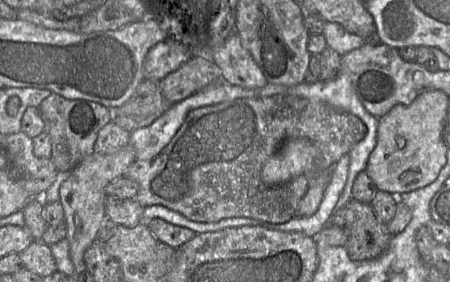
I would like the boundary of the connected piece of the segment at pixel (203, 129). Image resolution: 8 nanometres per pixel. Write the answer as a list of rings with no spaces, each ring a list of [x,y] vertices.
[[[273,95],[267,97],[238,98],[232,101],[221,102],[215,105],[204,106],[190,111],[172,140],[166,145],[162,151],[150,160],[136,160],[132,163],[122,177],[134,180],[139,185],[138,193],[134,198],[144,208],[151,205],[162,205],[172,211],[178,212],[185,218],[194,222],[212,223],[218,222],[226,218],[251,218],[266,223],[281,224],[285,223],[297,216],[297,209],[300,201],[308,190],[308,177],[300,175],[293,180],[279,185],[270,187],[263,183],[261,179],[261,171],[264,163],[272,156],[279,146],[287,139],[306,138],[313,142],[322,152],[322,169],[329,170],[333,165],[358,142],[360,142],[367,134],[366,125],[355,115],[339,110],[325,102],[311,100],[308,98],[291,96],[291,95]]]

